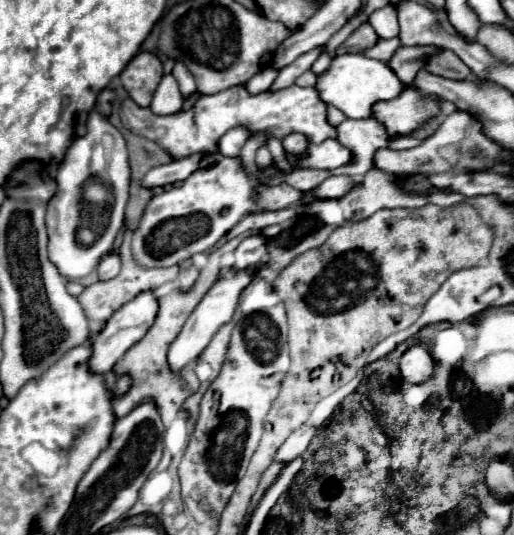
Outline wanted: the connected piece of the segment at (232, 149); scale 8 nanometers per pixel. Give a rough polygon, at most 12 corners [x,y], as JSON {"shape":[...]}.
{"shape":[[233,127],[219,141],[221,155],[237,155],[251,137],[247,127]]}

